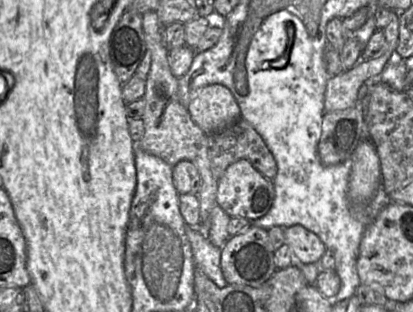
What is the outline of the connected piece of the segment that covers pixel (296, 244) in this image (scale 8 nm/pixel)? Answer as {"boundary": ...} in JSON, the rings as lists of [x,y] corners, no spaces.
{"boundary":[[[300,224],[284,227],[284,236],[298,266],[319,262],[327,249],[318,235]]]}

